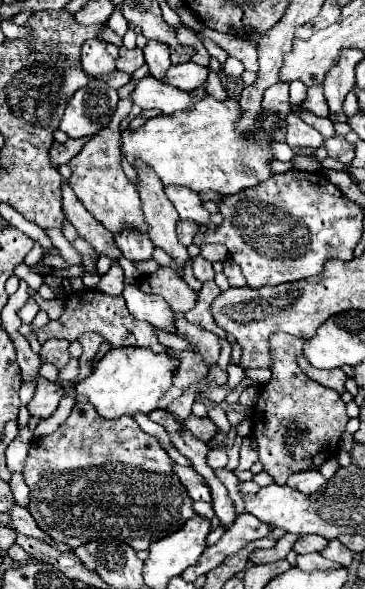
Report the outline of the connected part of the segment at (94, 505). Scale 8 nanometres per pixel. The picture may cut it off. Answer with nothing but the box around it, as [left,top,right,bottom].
[24,402,194,550]

